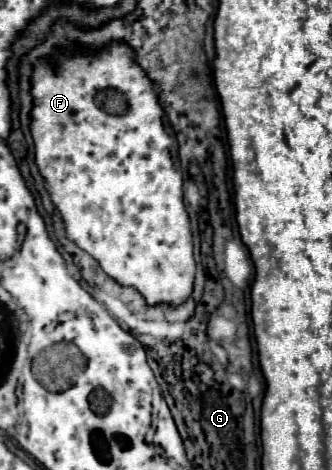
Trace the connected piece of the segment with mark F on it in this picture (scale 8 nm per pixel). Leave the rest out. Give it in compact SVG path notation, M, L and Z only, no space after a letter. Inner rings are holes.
M114 44L106 50L100 50L96 54L88 54L88 56L62 54L62 56L58 56L58 60L60 60L58 70L48 68L46 62L42 62L34 68L34 74L32 74L34 110L32 110L30 130L32 130L32 136L34 136L34 144L36 144L36 164L40 168L40 174L46 180L46 186L52 194L54 204L58 206L58 210L64 218L68 238L72 242L76 242L76 246L80 246L92 258L96 258L98 264L102 266L102 270L110 278L114 278L118 284L132 286L132 288L140 290L148 304L160 304L160 302L178 304L178 302L184 302L192 292L194 272L196 272L196 264L194 264L194 256L192 256L192 232L190 232L190 220L188 220L188 214L186 214L186 208L184 208L182 174L180 170L176 170L178 157L172 154L172 152L178 152L178 143L174 134L168 128L166 114L162 112L162 108L158 104L154 84L148 80L144 70L134 62L134 50L126 44ZM98 104L112 104L114 112L108 112L106 108L102 108Z

